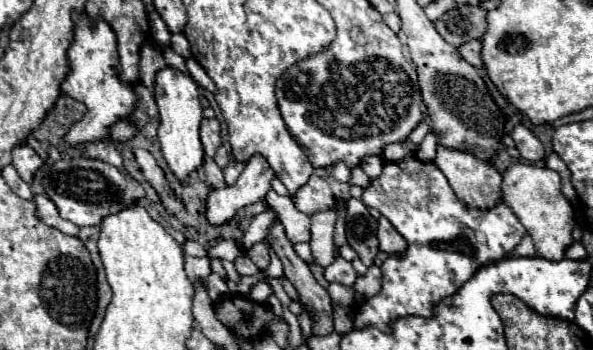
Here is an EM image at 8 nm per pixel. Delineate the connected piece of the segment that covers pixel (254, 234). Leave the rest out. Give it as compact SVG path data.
M267 209L267 211L263 211L261 215L253 217L251 223L249 223L249 227L245 229L245 235L243 235L241 245L249 251L255 243L265 241L265 235L267 235L267 231L269 231L269 225L273 223L275 217L277 217L277 213L275 213L273 209Z

